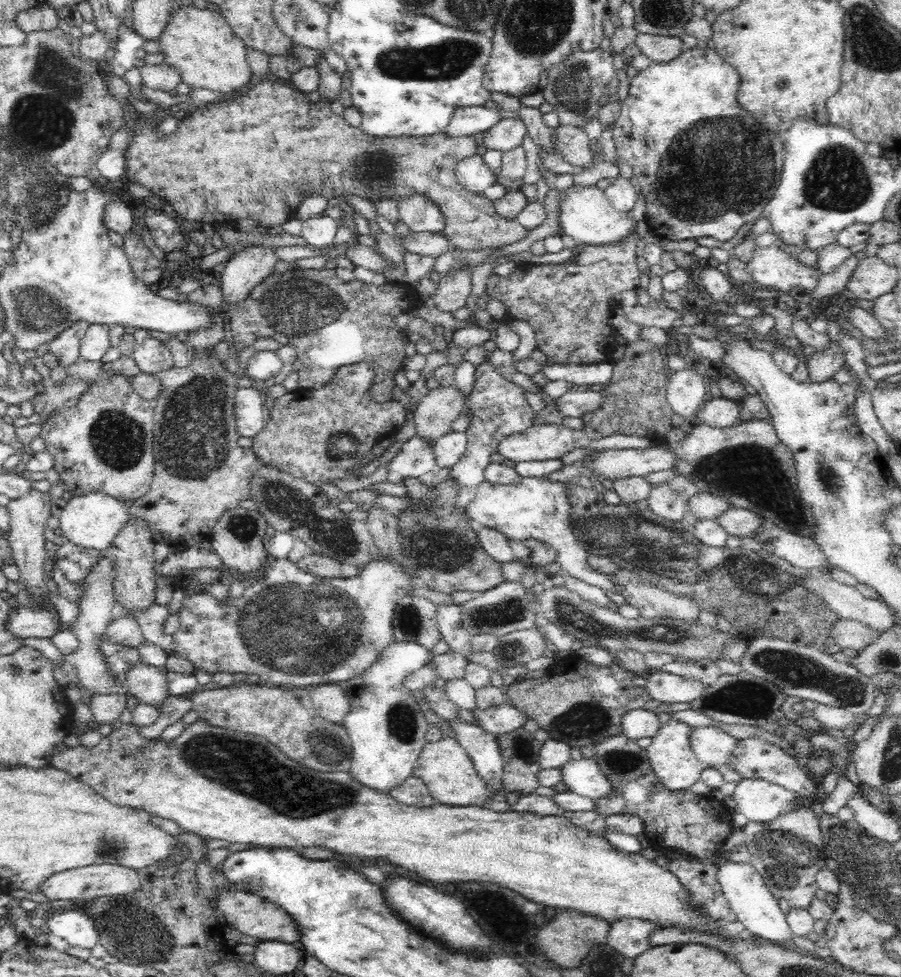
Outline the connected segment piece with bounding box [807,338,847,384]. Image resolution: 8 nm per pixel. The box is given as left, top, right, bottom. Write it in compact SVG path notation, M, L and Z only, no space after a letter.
M830 338L828 350L812 353L811 360L807 363L809 369L809 381L822 384L826 380L832 380L836 372L839 372L846 363L845 351Z

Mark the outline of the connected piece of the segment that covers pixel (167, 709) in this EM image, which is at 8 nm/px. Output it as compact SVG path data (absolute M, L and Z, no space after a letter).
M169 694L157 709L159 710L159 715L156 722L140 728L144 738L151 739L161 735L167 726L182 719L186 712L193 709L193 706L191 700Z

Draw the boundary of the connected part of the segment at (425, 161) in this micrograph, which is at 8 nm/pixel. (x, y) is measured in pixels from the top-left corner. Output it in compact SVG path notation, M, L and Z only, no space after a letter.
M271 77L262 78L255 87L249 89L246 93L236 93L234 97L230 98L228 104L222 103L222 106L214 106L214 103L202 103L196 110L179 120L177 129L171 134L160 133L159 126L152 127L150 121L142 121L137 118L130 120L128 123L133 123L135 129L133 130L132 138L128 146L122 150L124 152L124 159L126 159L125 180L138 182L142 186L146 186L153 194L166 198L170 204L174 204L174 209L180 217L189 220L208 222L211 224L212 220L218 220L227 225L239 218L248 218L254 220L255 225L262 225L266 227L277 226L283 224L285 221L292 218L296 209L306 198L310 198L312 194L322 194L327 199L332 197L343 196L360 196L368 201L378 200L378 198L393 198L396 201L419 194L420 196L428 197L434 204L439 205L439 209L445 218L445 227L443 235L448 239L448 243L452 243L452 248L462 250L480 249L487 250L487 248L503 247L507 244L512 244L528 235L528 229L524 228L516 219L509 219L502 216L494 207L494 201L485 196L475 195L464 189L461 184L455 179L454 170L456 164L460 160L470 158L476 155L476 148L478 148L478 135L450 137L446 133L438 135L424 135L424 136L401 136L388 138L372 138L370 135L364 134L360 127L354 127L343 117L338 115L330 109L331 101L320 98L319 101L313 103L308 99L307 94L304 94L298 89L294 89L290 83L275 80Z

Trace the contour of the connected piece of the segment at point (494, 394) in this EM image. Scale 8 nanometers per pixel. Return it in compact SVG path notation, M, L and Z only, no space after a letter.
M490 356L480 364L475 372L475 384L472 393L466 399L466 410L471 414L471 422L466 430L467 450L462 458L448 469L460 488L479 487L485 481L485 468L490 455L498 451L500 444L508 438L526 432L536 425L536 413L526 400L526 390L514 382L506 380L506 373L496 373L498 366L492 363Z

